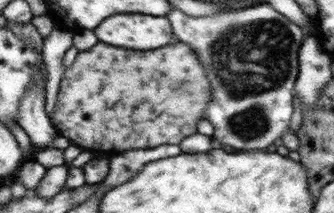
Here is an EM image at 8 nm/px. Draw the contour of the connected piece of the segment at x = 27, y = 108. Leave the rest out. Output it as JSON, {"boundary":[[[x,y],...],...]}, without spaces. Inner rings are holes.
{"boundary":[[[48,62],[40,64],[41,76],[28,88],[23,103],[20,104],[19,124],[26,130],[37,149],[52,147],[52,142],[62,134],[46,112],[46,81],[49,81]]]}

